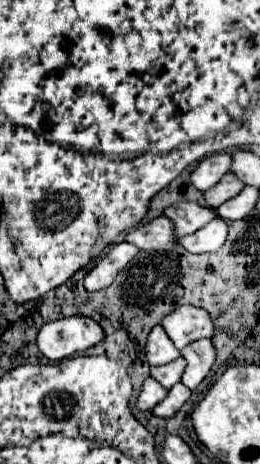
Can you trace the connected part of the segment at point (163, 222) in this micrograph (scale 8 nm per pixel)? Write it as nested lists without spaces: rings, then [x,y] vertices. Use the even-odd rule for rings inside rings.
[[[158,216],[150,224],[132,230],[126,236],[126,242],[138,246],[140,250],[154,250],[154,252],[172,250],[178,244],[176,232],[172,228],[172,220],[168,220],[168,216]]]

